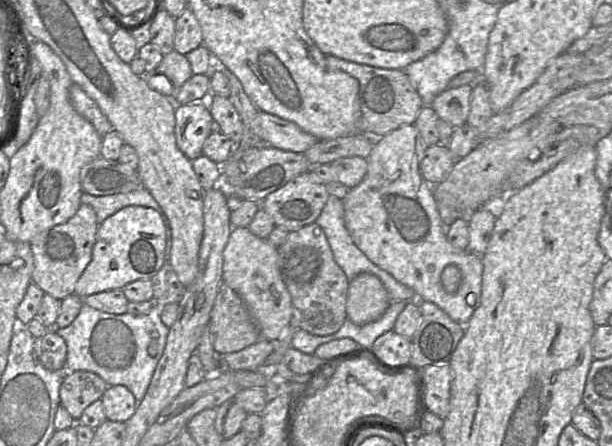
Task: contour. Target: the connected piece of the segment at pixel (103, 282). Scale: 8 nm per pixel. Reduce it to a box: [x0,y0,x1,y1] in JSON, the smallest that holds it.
[75,206,166,298]

